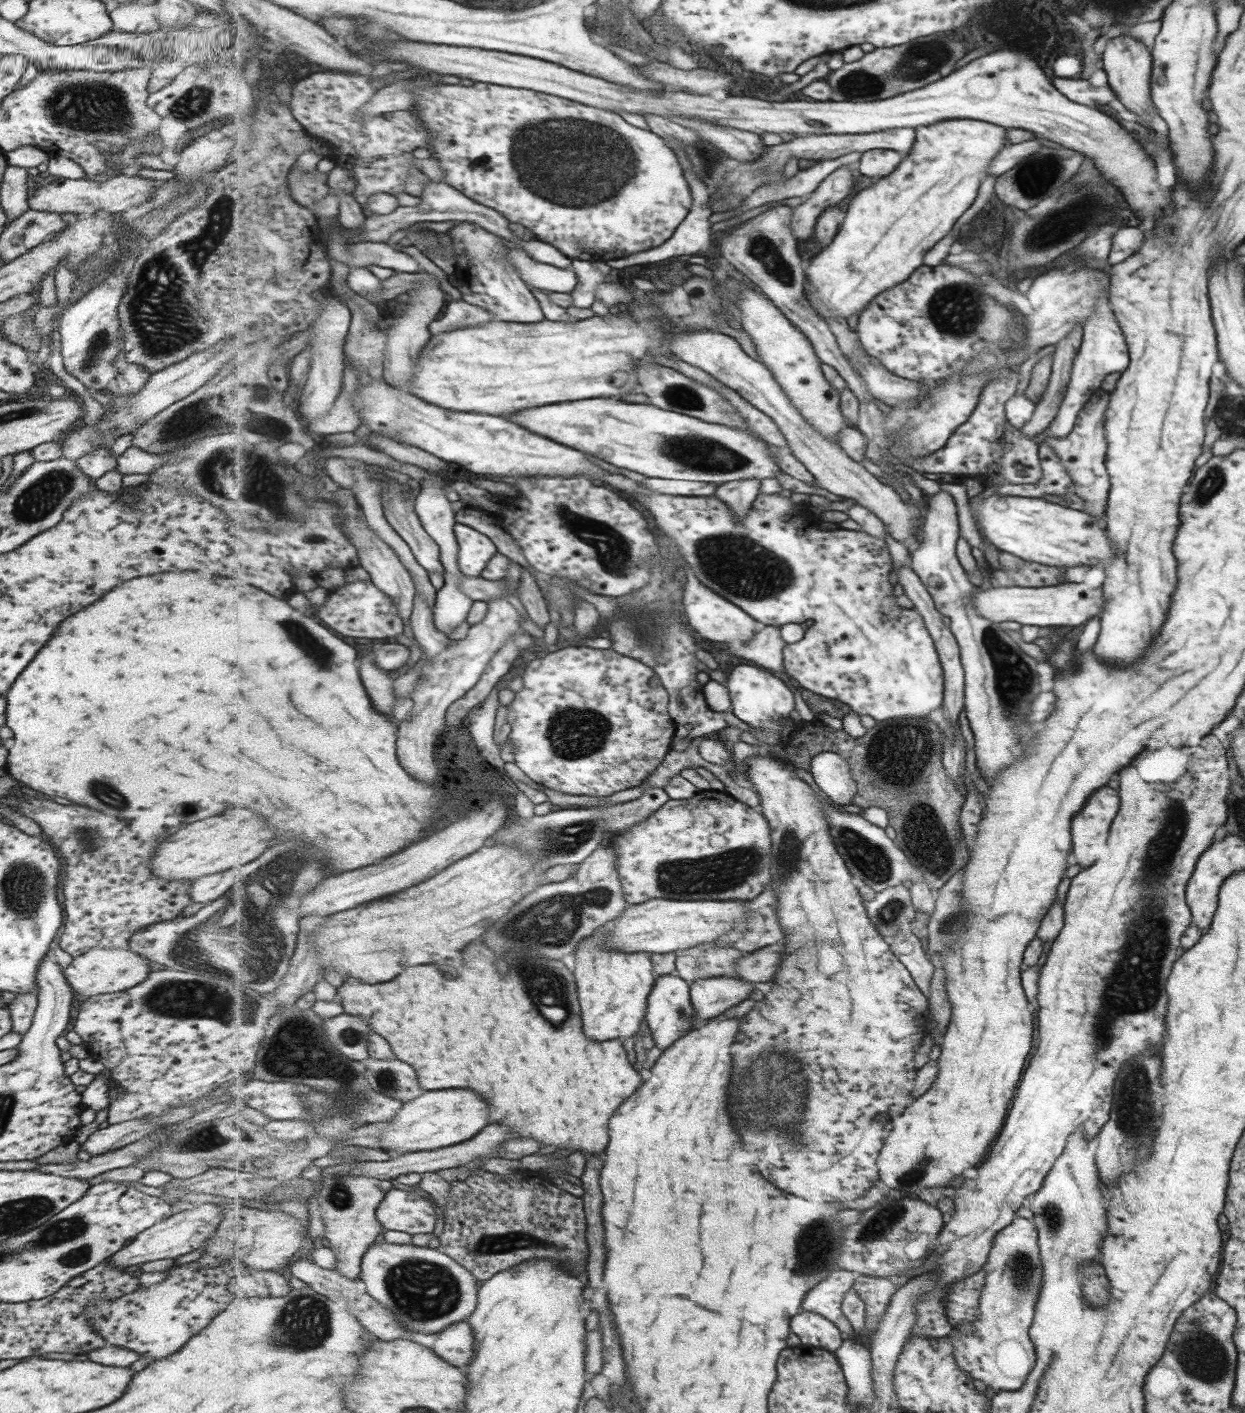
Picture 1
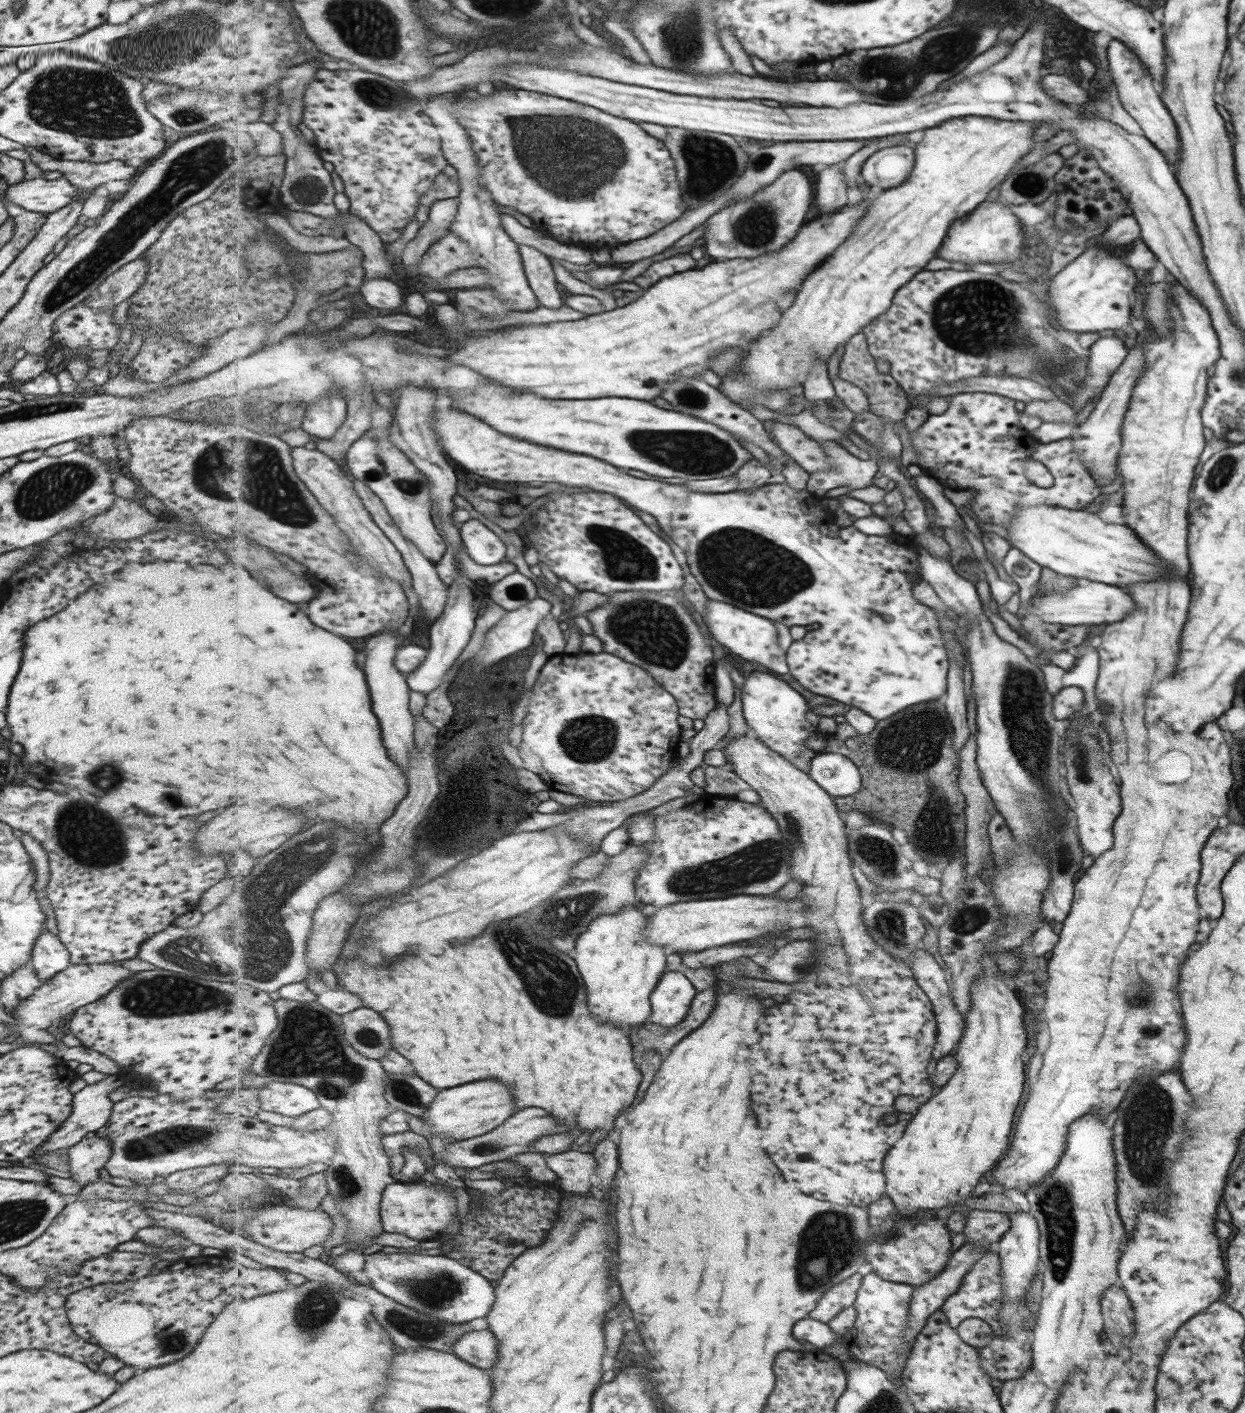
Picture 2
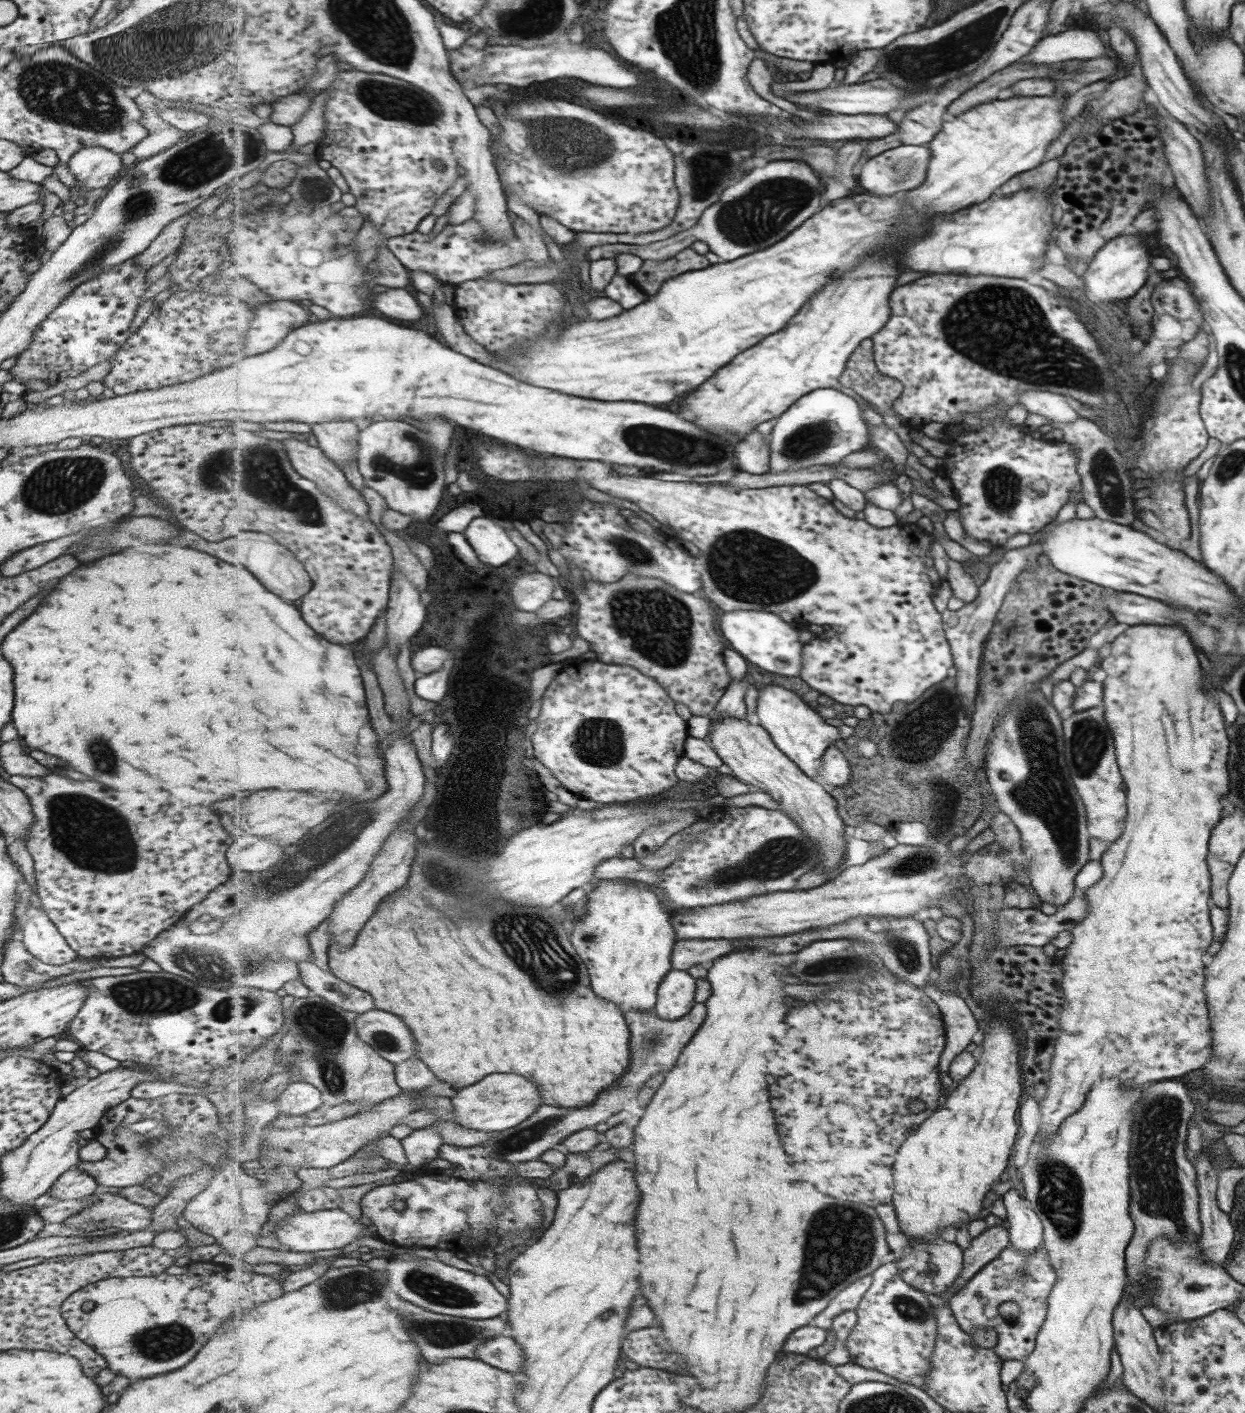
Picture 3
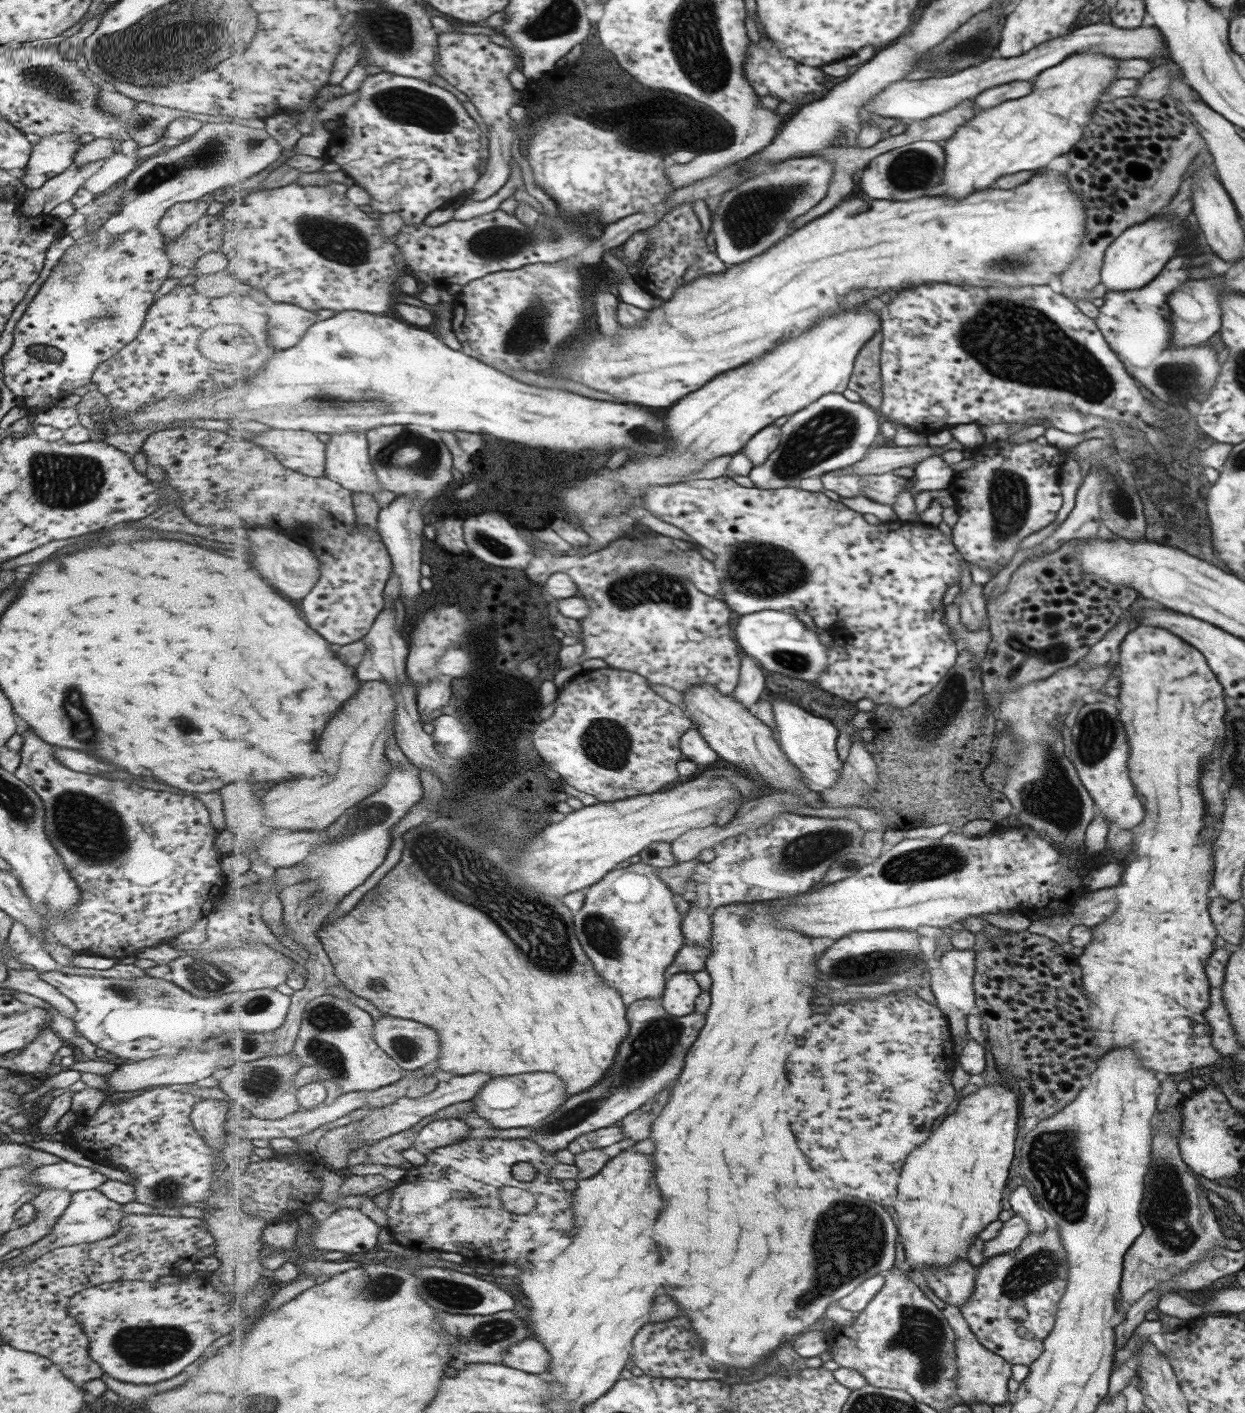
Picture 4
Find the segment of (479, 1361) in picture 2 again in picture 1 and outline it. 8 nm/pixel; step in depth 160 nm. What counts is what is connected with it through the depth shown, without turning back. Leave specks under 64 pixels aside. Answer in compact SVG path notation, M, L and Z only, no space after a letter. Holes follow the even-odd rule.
M461 1321L436 1334L431 1348L445 1360L467 1367L476 1358L475 1332L468 1321Z

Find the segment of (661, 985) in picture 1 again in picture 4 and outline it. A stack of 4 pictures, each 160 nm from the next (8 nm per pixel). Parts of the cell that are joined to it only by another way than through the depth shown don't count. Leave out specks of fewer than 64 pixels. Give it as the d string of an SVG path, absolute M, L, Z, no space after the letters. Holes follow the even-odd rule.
M694 973L675 974L666 984L662 997L663 1006L667 1012L675 1016L687 1016L696 1012L696 1002L702 993L701 990L701 985Z

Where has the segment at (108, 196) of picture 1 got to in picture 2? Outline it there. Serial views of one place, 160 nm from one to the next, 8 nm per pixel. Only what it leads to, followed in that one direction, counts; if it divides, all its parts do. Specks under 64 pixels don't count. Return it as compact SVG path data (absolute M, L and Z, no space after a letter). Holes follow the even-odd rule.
M42 176L30 180L21 179L18 183L7 185L3 194L4 200L19 208L48 215L77 197L85 200L91 192L76 190L63 176L59 179Z

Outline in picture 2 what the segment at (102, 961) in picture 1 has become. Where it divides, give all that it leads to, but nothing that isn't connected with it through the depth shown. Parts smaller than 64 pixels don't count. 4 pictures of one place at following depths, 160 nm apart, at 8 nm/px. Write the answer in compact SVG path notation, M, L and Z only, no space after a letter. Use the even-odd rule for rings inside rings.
M85 961L81 964L68 964L61 972L45 983L40 985L39 989L35 989L27 1000L23 1000L15 1011L12 1012L11 1018L17 1022L18 1026L28 1026L33 1029L45 1030L52 1026L55 1022L65 1020L64 1015L75 1012L77 1008L82 1008L85 1004L99 1001L110 988L113 988L118 982L132 973L127 971L120 965L121 961L95 963L93 961Z

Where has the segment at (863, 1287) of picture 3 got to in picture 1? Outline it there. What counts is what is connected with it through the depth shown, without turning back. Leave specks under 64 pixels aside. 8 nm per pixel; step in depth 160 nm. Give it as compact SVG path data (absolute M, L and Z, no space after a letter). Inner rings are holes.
M834 1270L829 1278L810 1289L801 1306L803 1310L815 1312L834 1322L845 1339L856 1337L852 1321L845 1316L843 1306L846 1294L854 1288L857 1275L854 1271Z

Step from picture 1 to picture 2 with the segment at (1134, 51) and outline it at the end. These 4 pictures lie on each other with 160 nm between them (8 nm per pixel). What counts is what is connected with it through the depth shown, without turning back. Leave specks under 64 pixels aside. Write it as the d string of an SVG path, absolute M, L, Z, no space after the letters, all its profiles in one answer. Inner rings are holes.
M1112 39L1107 46L1107 60L1109 60L1109 72L1113 78L1113 88L1118 94L1118 99L1127 114L1139 125L1143 136L1151 141L1156 149L1164 153L1168 164L1172 166L1179 160L1180 142L1177 136L1177 128L1165 108L1163 101L1151 85L1151 77L1147 69L1141 64L1137 55L1127 49L1119 40Z

